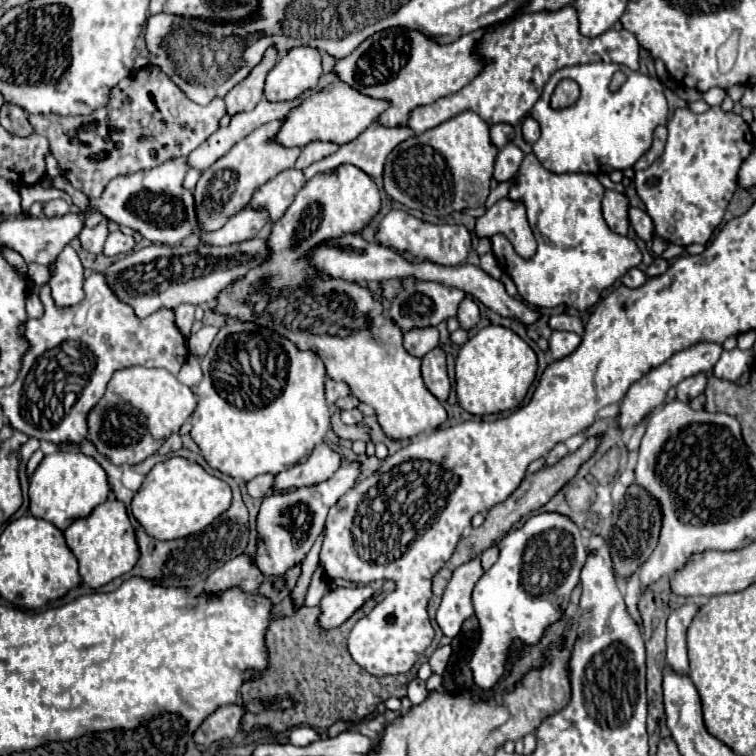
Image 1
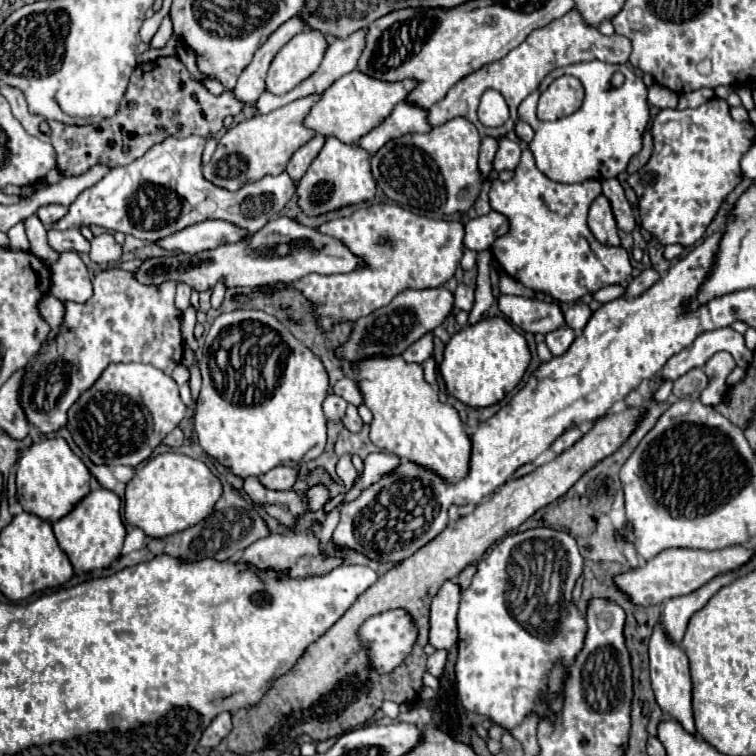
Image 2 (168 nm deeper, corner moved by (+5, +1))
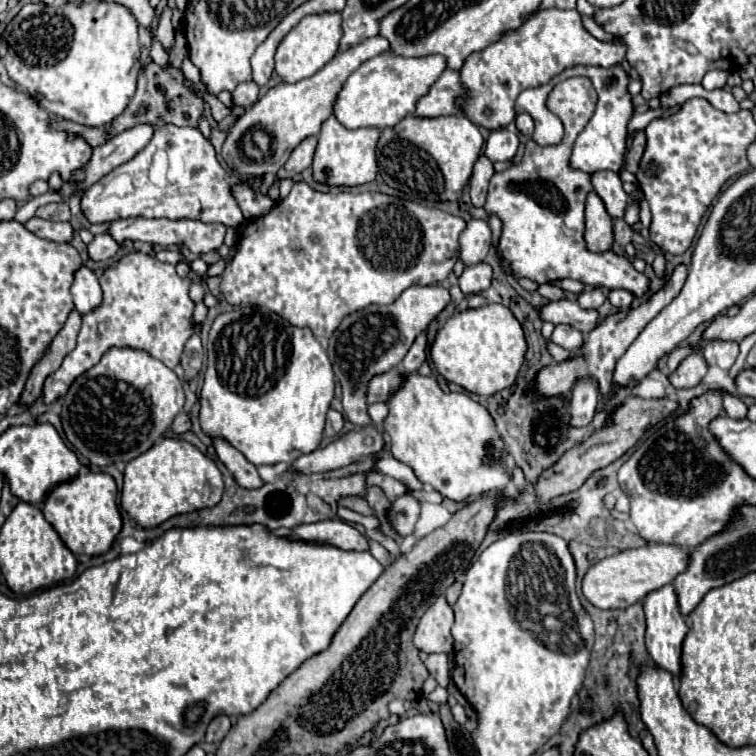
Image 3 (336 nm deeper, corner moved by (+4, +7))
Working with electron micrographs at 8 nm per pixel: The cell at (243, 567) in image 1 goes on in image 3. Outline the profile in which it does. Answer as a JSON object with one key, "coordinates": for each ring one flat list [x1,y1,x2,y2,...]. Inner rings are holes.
{"coordinates":[[329,519,329,521,317,521,303,527,295,527,289,535,289,539,307,539,313,543,331,543,345,551,369,551,369,541,365,535,361,535,353,525,341,521,341,519]]}

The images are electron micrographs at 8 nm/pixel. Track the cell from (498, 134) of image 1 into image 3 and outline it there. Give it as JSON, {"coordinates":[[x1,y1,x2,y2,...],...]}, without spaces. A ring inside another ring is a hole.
{"coordinates":[[481,155,473,167,473,177,471,177,471,203,473,203,473,207,485,205,487,185,489,185,489,179,493,173,495,173,493,163,485,155]]}

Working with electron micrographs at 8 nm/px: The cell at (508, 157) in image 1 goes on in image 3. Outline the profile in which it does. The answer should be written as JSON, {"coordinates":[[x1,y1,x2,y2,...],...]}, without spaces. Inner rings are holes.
{"coordinates":[[495,129,491,131,483,153,491,163,497,163,515,157,517,147,519,147,519,139,515,133,511,133,509,129]]}

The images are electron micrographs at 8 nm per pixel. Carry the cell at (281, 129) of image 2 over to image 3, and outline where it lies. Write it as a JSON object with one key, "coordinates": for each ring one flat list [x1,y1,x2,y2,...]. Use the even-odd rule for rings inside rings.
{"coordinates":[[375,35,369,39,363,39,361,43,349,47,347,51,341,51,331,59,323,69,319,69,313,77,301,79,297,83,277,83,271,87,253,107,245,111,243,117,235,123,235,127,229,131,227,141,223,145,221,155,225,157,227,165,233,167,239,173,245,175,265,175,265,173,277,173,279,167,285,165,291,151,307,137,317,135,319,127,323,125,323,119,331,115,333,105,337,101,337,95,347,81,347,77,367,59,381,55,389,51,391,45,383,35],[261,129,267,133,267,147,261,145]]}

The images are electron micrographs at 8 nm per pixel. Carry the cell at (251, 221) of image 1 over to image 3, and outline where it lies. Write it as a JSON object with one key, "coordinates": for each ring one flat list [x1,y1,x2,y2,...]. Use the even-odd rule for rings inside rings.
{"coordinates":[[129,217,129,219,119,219,109,223,109,235,121,245,123,241,147,241,155,245,185,245,189,247,195,255,203,255,207,251,219,249,223,243,227,227,223,223,199,223,191,219,181,219,181,221,171,221,171,219,143,219,143,217]]}

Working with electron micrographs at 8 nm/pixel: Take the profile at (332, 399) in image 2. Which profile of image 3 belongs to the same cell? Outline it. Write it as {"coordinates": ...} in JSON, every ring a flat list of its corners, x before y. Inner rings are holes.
{"coordinates":[[329,409,323,435,325,437,337,437,341,433,341,429,343,429,343,417,341,417,341,413,337,413,335,409]]}

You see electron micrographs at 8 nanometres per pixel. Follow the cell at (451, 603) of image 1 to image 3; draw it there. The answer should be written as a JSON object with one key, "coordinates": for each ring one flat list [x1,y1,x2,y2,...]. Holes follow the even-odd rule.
{"coordinates":[[439,597,421,617,415,631,413,643,425,653,453,653,453,609,447,605,445,597]]}

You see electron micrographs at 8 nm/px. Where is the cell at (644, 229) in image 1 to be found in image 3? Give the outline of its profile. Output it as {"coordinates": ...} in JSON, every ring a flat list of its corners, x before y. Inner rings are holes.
{"coordinates":[[597,171,591,175,591,185,595,193,605,203,605,209,611,217,623,217,625,205,629,201,627,193,621,187,621,179,613,171]]}

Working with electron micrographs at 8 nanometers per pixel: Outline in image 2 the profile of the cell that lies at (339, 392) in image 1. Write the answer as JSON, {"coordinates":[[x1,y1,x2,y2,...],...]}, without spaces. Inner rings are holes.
{"coordinates":[[342,377,340,381,336,381,336,385,332,387,336,395,340,395,342,399,346,399,350,405,360,405,362,403,362,395,360,395,360,389,356,387,354,379,352,377]]}

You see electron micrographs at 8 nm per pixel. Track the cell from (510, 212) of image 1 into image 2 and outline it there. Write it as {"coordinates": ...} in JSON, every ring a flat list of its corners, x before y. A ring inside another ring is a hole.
{"coordinates":[[490,211,488,215,470,219,466,223,464,245,468,249,474,249,474,251,484,251,484,249,490,249,490,245,498,237,506,235,508,231,510,231,508,219,502,213,498,213,498,211]]}

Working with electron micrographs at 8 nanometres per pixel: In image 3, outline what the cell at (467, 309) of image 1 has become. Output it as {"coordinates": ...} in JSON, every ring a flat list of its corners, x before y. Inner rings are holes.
{"coordinates":[[477,263,471,267,465,267,463,275,459,277,459,287,465,295,473,295,473,293,481,293,485,289,489,289,493,279,493,271,489,263]]}

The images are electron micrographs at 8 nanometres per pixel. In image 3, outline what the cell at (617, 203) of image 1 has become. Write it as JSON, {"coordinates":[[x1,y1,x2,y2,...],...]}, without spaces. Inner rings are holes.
{"coordinates":[[595,191,587,195,587,205,585,205,585,243,591,253,605,253,611,249,613,243,613,225,611,217,607,215,603,201]]}

